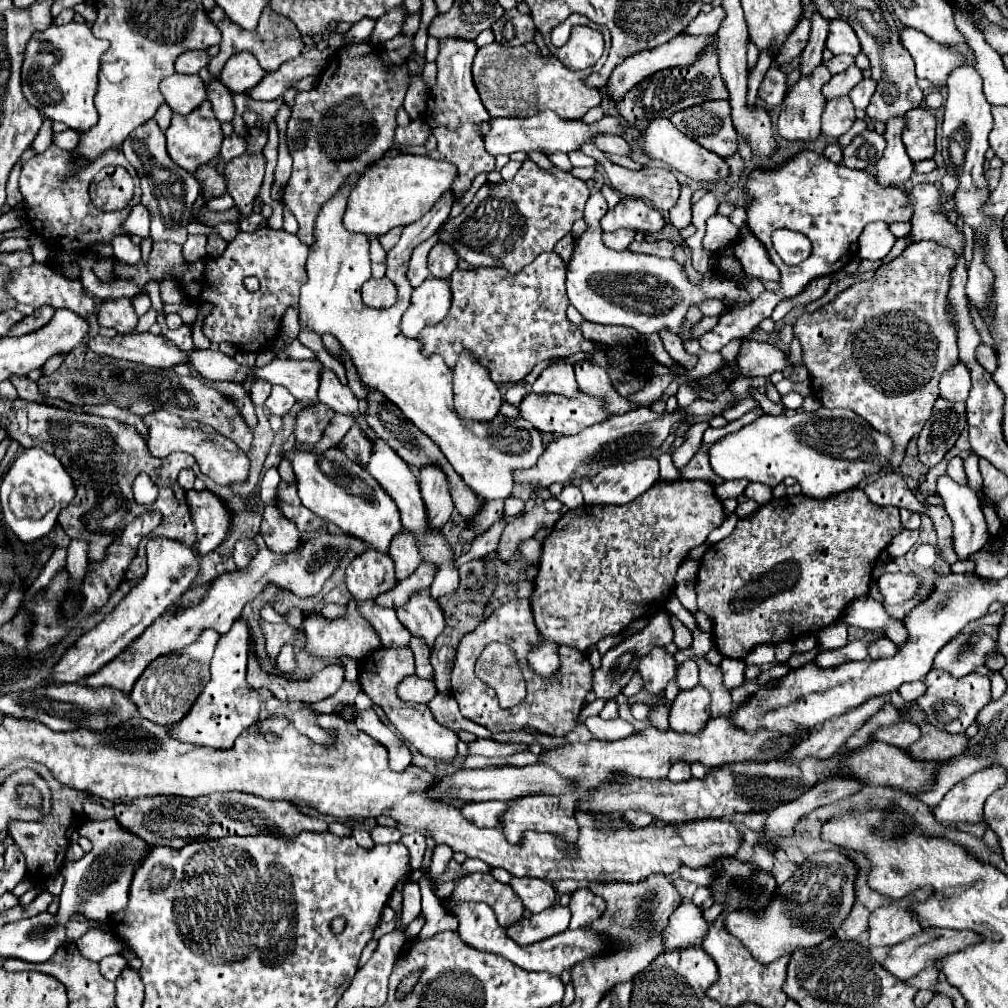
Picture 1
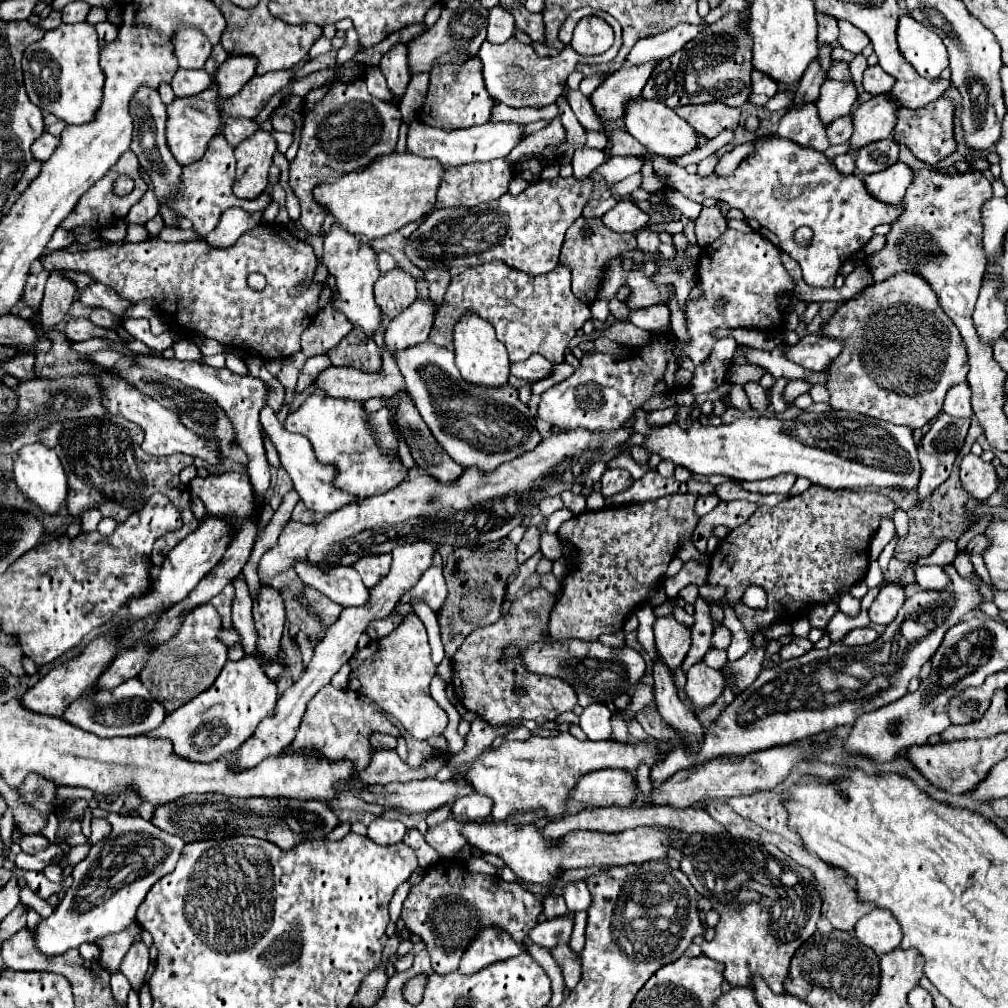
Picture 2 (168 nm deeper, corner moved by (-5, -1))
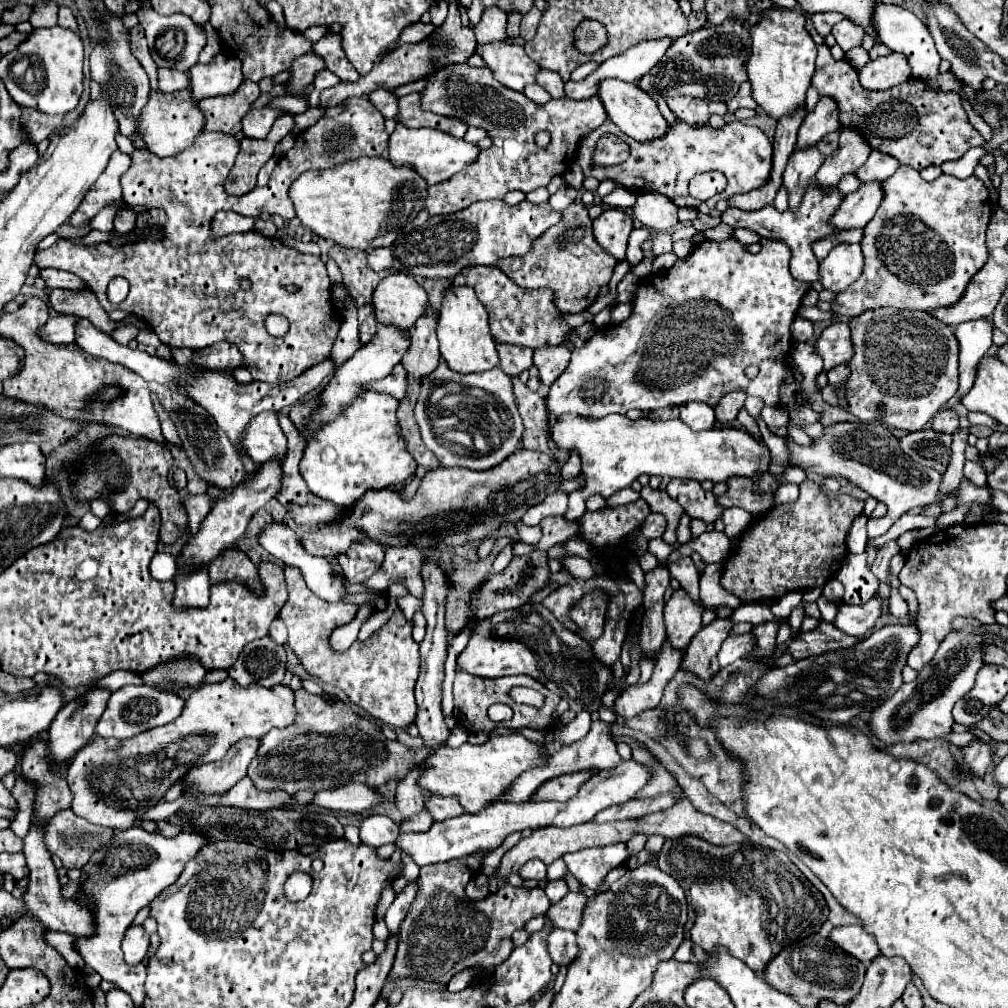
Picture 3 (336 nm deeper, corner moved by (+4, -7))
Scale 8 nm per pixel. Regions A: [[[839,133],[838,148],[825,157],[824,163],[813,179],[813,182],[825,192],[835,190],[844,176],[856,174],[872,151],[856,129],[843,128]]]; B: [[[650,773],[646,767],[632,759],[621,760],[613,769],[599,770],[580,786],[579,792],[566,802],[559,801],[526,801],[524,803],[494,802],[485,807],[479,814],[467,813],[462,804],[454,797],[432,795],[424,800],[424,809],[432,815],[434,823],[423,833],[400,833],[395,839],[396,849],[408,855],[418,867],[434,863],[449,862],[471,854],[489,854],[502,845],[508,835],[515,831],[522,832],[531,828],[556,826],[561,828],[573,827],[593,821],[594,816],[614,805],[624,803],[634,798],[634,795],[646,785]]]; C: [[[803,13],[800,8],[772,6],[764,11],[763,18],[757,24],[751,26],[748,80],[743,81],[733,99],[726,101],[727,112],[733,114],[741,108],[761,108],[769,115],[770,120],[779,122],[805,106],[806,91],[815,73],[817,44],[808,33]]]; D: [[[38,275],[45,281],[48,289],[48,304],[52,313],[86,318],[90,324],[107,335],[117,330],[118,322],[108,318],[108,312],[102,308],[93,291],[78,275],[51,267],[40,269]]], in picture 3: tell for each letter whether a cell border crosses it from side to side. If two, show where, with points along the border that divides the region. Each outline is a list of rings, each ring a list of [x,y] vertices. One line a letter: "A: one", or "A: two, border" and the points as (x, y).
A: one
B: two, border (464, 810), (462, 814), (457, 816), (434, 820)
C: two, border (748, 79), (751, 97), (759, 107)
D: two, border (85, 285), (82, 289), (62, 289), (56, 287), (48, 290)

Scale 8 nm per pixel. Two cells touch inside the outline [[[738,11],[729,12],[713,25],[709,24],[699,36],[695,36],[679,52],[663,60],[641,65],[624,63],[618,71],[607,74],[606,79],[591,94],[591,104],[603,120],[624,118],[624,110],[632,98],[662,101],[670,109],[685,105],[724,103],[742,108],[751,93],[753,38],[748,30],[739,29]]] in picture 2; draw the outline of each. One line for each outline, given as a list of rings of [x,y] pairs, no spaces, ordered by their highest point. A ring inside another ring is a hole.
[[[738,11],[729,12],[713,25],[709,24],[679,52],[660,60],[643,87],[641,98],[662,101],[670,109],[685,105],[724,103],[742,108],[751,93],[753,38],[748,30],[739,29]]]
[[[660,60],[633,66],[624,63],[618,71],[608,73],[590,97],[591,104],[601,120],[607,122],[619,117],[624,118],[628,101],[641,97],[643,87],[659,63]]]

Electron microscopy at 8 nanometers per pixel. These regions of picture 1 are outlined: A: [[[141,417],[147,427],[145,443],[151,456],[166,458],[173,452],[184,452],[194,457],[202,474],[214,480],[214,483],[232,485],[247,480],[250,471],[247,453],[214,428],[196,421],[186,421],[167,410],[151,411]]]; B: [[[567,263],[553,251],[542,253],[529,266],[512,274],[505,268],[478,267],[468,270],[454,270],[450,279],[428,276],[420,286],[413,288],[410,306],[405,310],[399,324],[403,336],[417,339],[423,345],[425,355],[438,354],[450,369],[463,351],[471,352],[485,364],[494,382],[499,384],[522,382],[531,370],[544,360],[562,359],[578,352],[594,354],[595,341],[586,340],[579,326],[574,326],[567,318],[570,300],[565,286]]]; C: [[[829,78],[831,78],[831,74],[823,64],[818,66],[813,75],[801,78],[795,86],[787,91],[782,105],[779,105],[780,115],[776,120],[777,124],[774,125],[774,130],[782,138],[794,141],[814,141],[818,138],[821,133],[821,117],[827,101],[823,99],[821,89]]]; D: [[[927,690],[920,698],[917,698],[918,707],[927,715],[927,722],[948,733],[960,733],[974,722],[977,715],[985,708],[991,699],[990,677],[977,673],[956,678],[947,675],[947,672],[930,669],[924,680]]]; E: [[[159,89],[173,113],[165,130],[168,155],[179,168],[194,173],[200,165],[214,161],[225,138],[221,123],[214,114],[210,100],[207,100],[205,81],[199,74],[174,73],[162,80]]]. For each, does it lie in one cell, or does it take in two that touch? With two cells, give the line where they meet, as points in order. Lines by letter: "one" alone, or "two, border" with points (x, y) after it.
A: one
B: two, border (448, 279), (450, 304), (446, 313), (436, 323), (426, 325), (417, 335), (417, 339)
C: one
D: one
E: two, border (206, 99), (188, 113), (173, 113)

